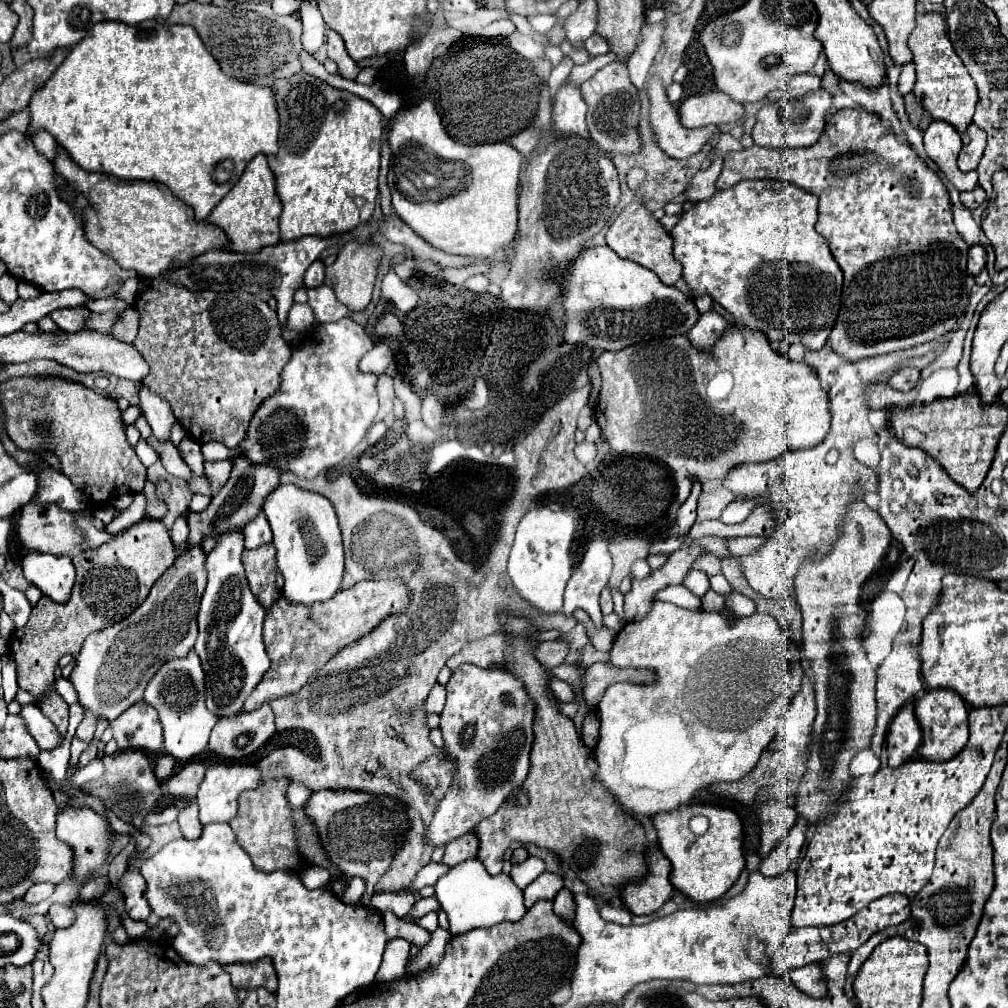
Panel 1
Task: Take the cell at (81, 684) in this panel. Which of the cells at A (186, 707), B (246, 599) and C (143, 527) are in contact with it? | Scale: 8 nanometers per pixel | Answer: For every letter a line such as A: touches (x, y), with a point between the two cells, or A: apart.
A: touches (161, 666)
B: touches (200, 600)
C: touches (133, 610)

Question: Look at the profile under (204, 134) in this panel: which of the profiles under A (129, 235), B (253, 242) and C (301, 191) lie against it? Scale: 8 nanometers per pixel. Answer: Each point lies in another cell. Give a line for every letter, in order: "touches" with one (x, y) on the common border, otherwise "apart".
A: touches (133, 179)
B: touches (236, 182)
C: touches (279, 121)

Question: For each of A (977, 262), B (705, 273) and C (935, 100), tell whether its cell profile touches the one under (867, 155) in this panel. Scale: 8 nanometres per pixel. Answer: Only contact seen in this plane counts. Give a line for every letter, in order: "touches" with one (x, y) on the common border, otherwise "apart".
A: touches (966, 263)
B: touches (815, 229)
C: apart

